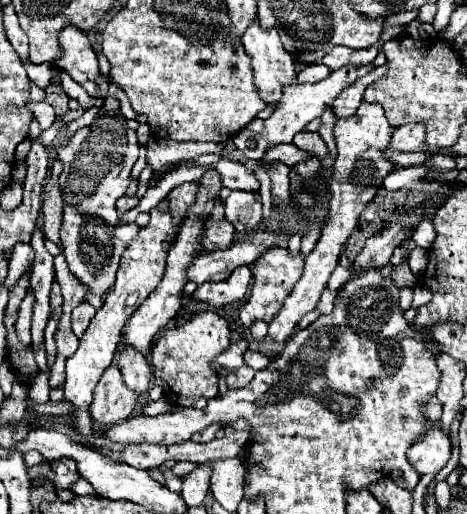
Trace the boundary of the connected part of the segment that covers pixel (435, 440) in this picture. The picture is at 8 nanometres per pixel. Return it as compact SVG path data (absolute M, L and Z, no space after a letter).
M429 428L429 432L417 442L417 446L407 450L407 460L411 468L419 474L437 474L451 458L451 442L447 434L439 428Z

